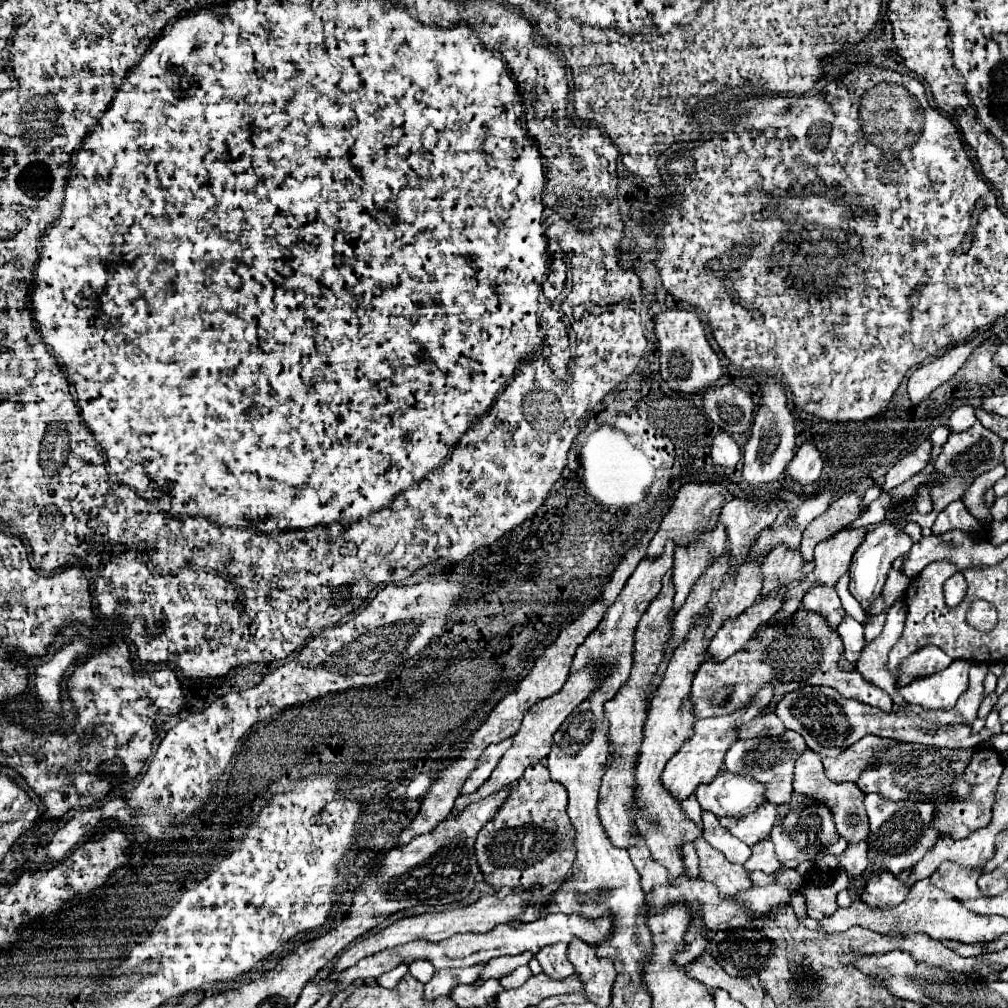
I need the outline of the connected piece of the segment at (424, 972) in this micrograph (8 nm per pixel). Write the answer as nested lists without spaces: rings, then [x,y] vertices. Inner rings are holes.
[[[417,961],[417,963],[411,963],[409,973],[413,977],[417,977],[421,983],[427,983],[429,981],[429,973],[435,973],[435,969],[429,967],[429,961]]]

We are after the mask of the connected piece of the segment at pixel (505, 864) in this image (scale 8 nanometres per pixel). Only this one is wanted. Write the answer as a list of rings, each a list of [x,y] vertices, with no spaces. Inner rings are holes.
[[[537,763],[525,769],[519,787],[511,791],[497,815],[479,831],[475,853],[481,873],[493,889],[529,889],[533,883],[551,887],[571,871],[575,861],[575,827],[567,815],[567,791],[551,779],[545,765]]]

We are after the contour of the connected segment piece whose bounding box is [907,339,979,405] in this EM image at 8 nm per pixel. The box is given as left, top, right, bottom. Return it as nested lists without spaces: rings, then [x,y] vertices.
[[[979,339],[967,341],[963,345],[949,349],[945,355],[933,359],[931,363],[917,367],[907,383],[909,399],[915,405],[921,403],[923,399],[927,399],[931,395],[931,391],[935,391],[939,385],[943,385],[945,381],[949,381],[957,373],[957,369],[967,361],[967,357],[971,355],[971,351],[977,345],[979,345]]]

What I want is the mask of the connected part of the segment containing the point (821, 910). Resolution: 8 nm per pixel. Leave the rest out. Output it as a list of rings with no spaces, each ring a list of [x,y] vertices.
[[[838,879],[830,886],[823,887],[805,887],[803,891],[799,891],[805,901],[807,901],[807,915],[813,917],[813,919],[821,919],[821,917],[826,917],[832,915],[836,909],[837,905],[837,894],[840,890],[846,888],[844,879]]]

